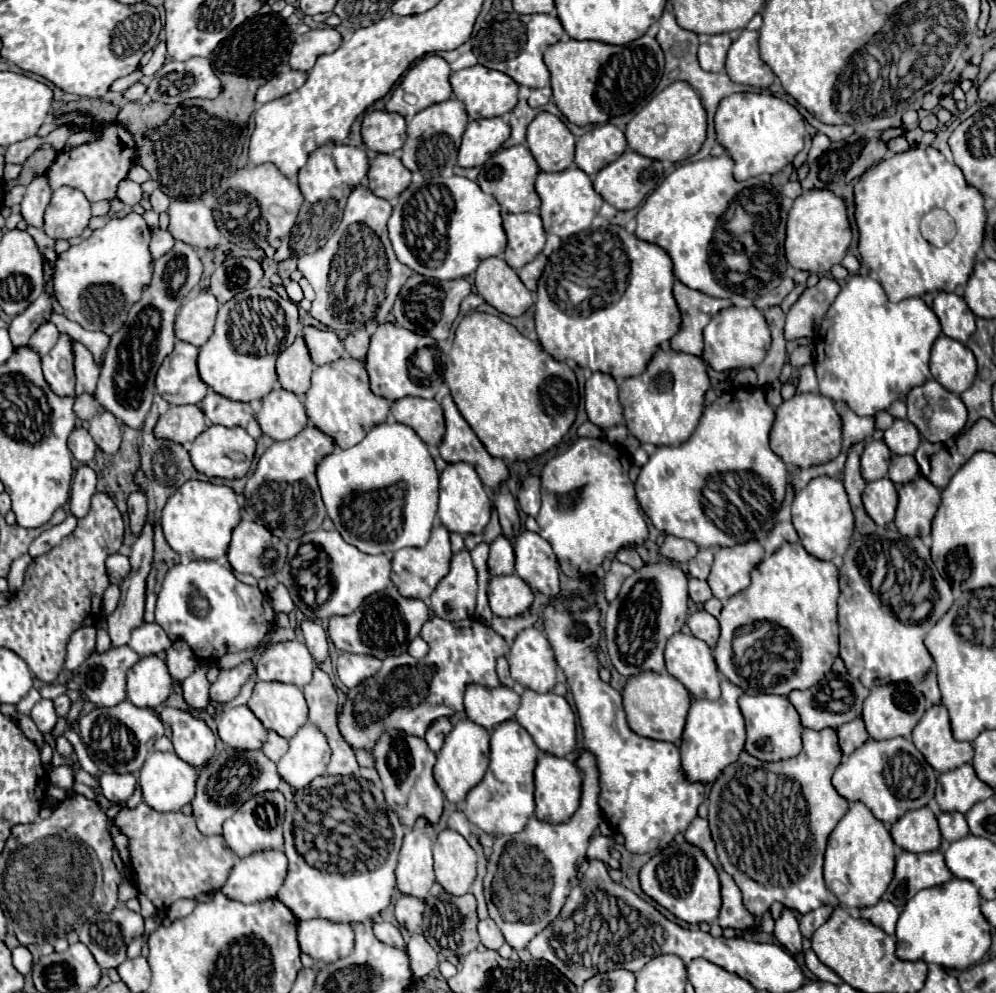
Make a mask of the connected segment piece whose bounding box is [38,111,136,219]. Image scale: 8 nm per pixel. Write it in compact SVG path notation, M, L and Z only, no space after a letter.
M70 111L70 113L62 113L62 115L52 115L48 113L44 125L40 127L38 135L40 137L46 137L50 131L62 127L62 125L68 125L76 131L90 131L90 133L96 133L98 137L94 137L92 141L84 143L84 145L78 145L74 149L68 149L60 155L56 155L54 163L46 169L46 179L48 179L48 185L52 191L56 191L58 187L62 185L68 185L68 187L74 187L74 189L80 189L86 199L90 203L96 203L96 201L110 201L110 211L106 213L106 217L114 217L116 213L120 213L126 205L118 199L118 185L120 181L124 181L132 169L132 165L136 163L136 141L134 141L134 135L126 129L126 125L118 125L118 121L114 123L94 123L92 117L80 113L80 111Z

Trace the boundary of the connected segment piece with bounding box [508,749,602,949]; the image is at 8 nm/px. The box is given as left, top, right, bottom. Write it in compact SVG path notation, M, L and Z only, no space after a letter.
M582 749L574 763L584 773L582 803L580 803L578 811L574 813L574 817L570 821L562 823L562 825L550 825L550 823L538 821L536 817L530 817L526 827L524 827L524 831L512 835L512 841L528 841L528 845L536 845L536 849L540 849L540 853L544 853L544 857L548 857L548 861L552 861L552 893L548 895L548 913L544 913L544 917L540 917L540 921L536 921L536 925L508 925L508 945L514 947L514 949L524 949L526 943L534 935L538 935L546 925L550 925L558 917L558 913L564 907L564 901L566 901L572 885L576 883L578 859L580 859L582 853L586 853L592 833L602 823L602 813L600 813L600 807L598 807L598 797L600 797L600 777L598 775L600 773L598 773L596 757L588 749Z

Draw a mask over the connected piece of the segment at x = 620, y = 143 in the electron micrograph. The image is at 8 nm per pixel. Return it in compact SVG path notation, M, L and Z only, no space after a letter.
M606 123L606 125L596 125L592 131L584 133L576 141L576 167L582 169L586 175L596 175L600 169L616 161L626 149L626 137L624 133Z

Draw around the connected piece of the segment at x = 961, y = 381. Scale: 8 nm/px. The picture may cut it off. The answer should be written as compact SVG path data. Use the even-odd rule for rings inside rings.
M940 335L932 347L930 373L944 389L960 395L976 379L974 353L960 341Z

